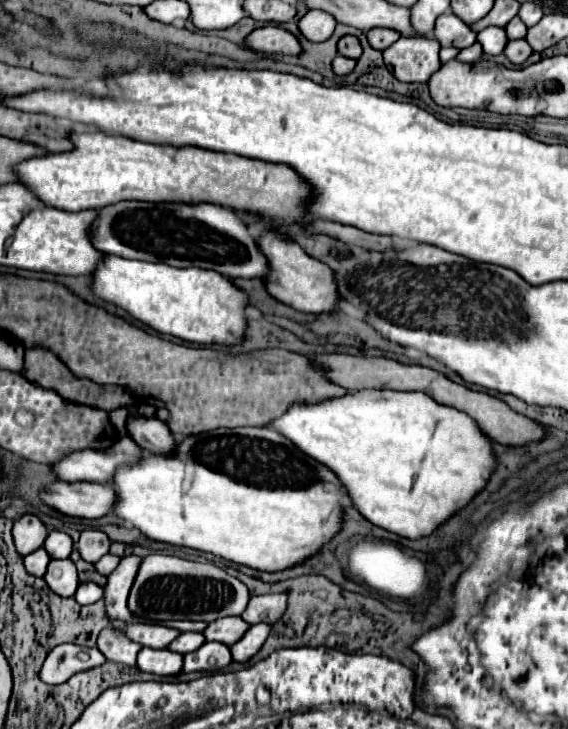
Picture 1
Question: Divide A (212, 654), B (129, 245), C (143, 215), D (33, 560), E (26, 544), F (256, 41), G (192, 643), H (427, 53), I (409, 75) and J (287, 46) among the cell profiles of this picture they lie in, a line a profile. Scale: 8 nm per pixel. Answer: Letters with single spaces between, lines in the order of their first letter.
A
B C
D
E
F J
G
H I

